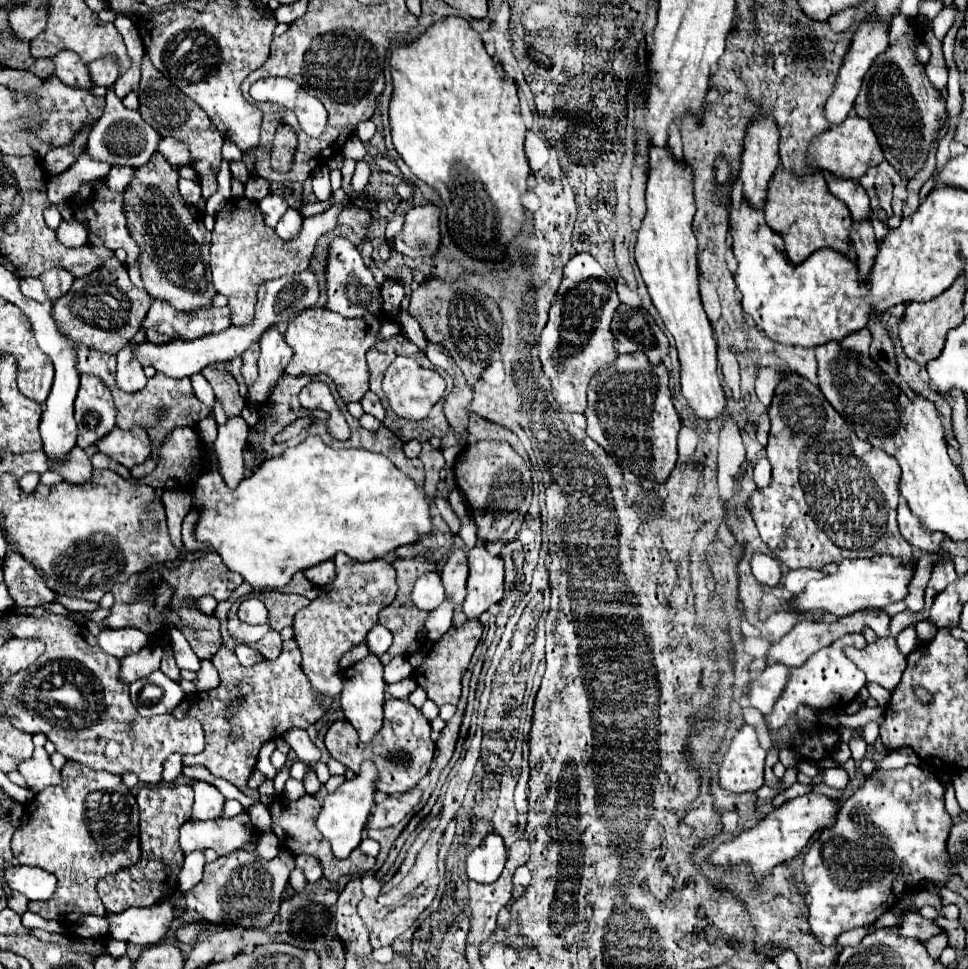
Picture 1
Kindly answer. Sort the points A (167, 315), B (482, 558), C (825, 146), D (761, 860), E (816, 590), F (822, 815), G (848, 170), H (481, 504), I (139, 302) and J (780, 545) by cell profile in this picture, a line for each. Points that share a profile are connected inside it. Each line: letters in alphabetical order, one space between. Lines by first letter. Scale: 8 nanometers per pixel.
A
B
C G
D F
E
H
I
J

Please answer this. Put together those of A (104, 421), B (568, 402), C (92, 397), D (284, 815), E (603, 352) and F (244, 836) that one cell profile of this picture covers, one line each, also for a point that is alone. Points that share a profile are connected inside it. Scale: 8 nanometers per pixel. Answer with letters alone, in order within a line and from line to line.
A C
B E
D
F

